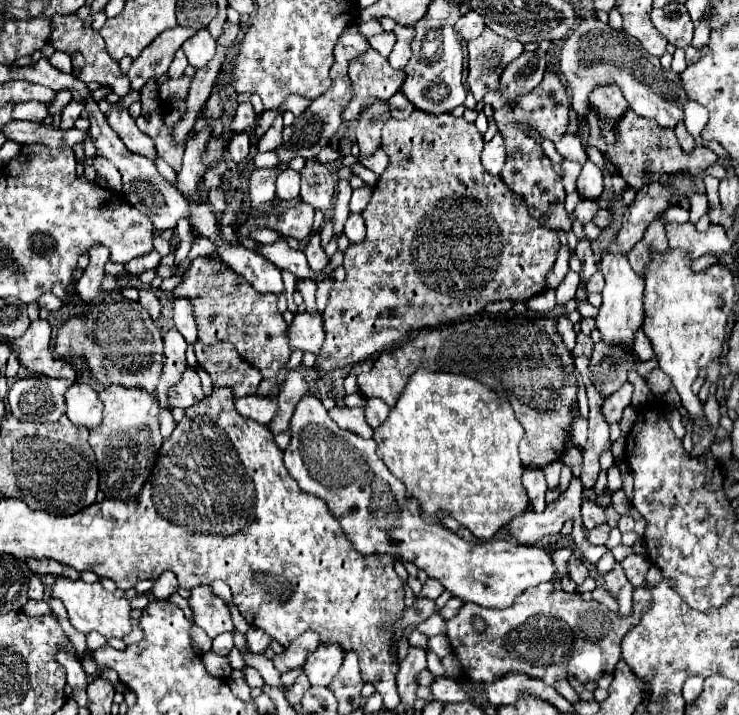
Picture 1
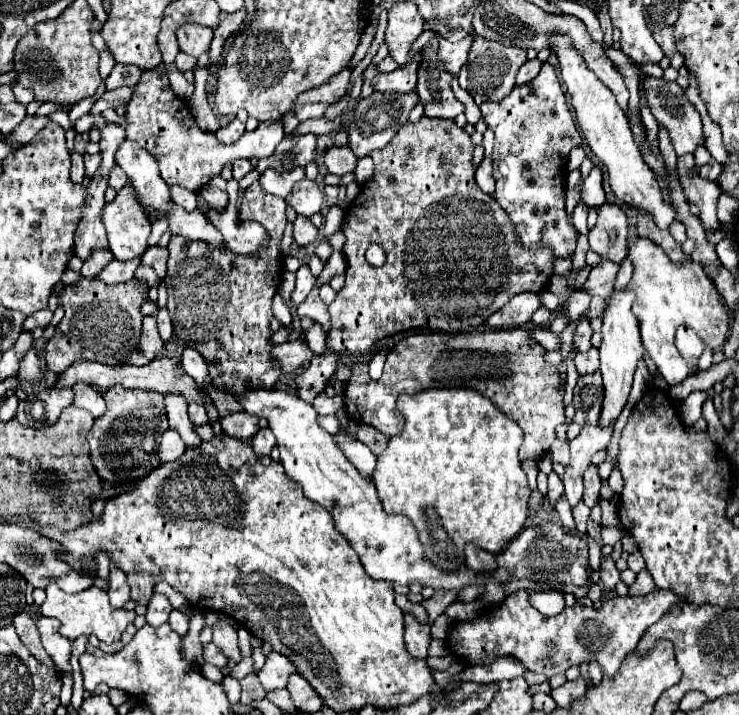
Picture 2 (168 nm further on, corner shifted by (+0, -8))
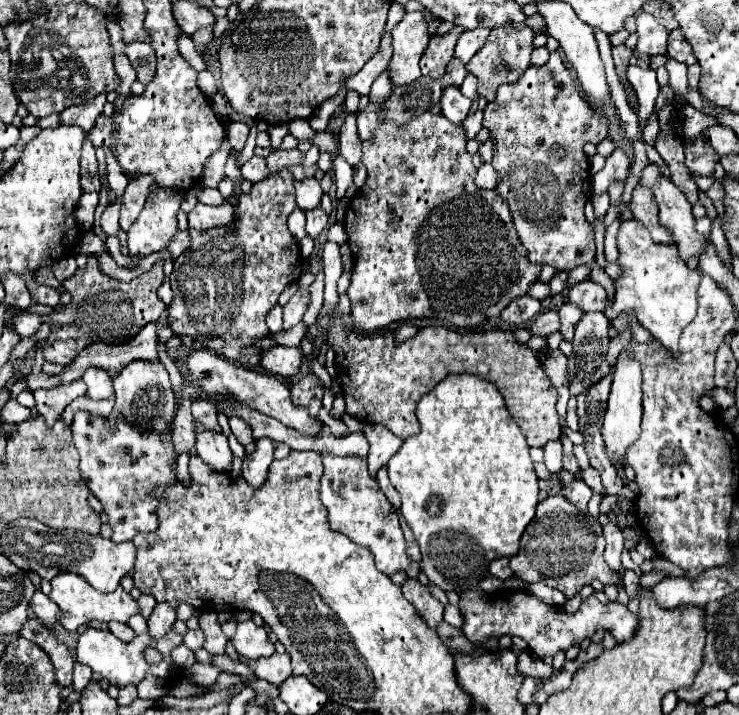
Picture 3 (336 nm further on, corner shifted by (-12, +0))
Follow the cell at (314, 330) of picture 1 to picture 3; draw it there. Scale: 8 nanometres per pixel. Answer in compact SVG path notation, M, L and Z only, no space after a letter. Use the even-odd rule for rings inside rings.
M274 346L264 352L264 368L272 370L278 376L294 376L300 372L304 362L304 352L300 346Z

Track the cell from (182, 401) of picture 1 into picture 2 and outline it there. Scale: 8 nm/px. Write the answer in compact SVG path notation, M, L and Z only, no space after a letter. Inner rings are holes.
M192 402L192 404L188 406L188 414L190 414L190 420L192 420L196 426L202 426L202 424L208 422L208 416L206 416L204 406L200 406L200 404L196 404L196 402Z

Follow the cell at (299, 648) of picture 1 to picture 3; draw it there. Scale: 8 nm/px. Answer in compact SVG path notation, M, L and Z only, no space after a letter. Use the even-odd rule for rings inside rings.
M274 652L270 658L258 658L254 662L248 662L248 666L254 670L258 678L264 678L276 686L280 686L292 674L290 656L286 652L284 654Z

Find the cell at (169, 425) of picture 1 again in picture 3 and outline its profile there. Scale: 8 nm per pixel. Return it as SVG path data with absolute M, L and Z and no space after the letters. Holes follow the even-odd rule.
M182 452L182 454L178 456L178 460L176 460L177 478L184 485L190 484L190 475L188 469L189 460L190 460L190 454L188 454L188 452Z

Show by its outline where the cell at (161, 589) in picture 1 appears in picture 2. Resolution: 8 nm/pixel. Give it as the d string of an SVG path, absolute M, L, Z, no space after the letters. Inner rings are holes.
M154 594L150 604L148 604L148 612L146 612L146 622L150 626L160 626L168 622L168 614L170 614L172 606L168 602L168 598L164 594Z

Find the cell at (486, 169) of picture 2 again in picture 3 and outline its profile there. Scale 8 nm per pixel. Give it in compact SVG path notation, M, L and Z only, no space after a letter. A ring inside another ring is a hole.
M484 164L478 168L478 174L476 174L476 184L480 184L480 188L496 188L496 182L498 182L498 174L494 170L492 164Z

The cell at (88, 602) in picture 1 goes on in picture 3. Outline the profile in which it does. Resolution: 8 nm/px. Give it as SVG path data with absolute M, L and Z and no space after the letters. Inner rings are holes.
M62 572L60 576L54 576L50 598L64 612L64 614L60 614L60 624L66 630L76 630L82 624L92 622L92 620L102 620L102 622L110 622L110 620L128 622L130 616L134 616L134 614L140 612L138 602L122 586L118 586L114 592L100 592L100 590L92 588L82 576L72 576L70 572Z

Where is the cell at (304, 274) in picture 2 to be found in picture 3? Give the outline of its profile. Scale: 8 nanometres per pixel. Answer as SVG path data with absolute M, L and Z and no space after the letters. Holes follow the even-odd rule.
M304 272L302 278L298 280L298 292L284 306L284 330L296 326L302 320L304 312L308 310L308 306L310 306L310 286L312 286L314 278L316 276L312 272Z

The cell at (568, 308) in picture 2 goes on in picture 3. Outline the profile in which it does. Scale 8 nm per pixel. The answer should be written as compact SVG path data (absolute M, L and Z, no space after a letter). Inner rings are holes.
M564 302L562 308L558 310L558 314L560 314L560 322L562 322L560 332L562 332L564 340L572 340L572 336L574 336L574 328L576 328L578 320L580 320L582 314L584 314L582 308L576 306L576 304L572 304L572 302Z

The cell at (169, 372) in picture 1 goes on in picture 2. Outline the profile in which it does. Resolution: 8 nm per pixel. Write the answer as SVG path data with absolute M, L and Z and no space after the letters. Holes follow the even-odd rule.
M166 394L166 414L170 428L180 434L180 438L188 448L198 448L198 444L202 444L200 436L194 430L194 424L188 418L188 404L182 396Z

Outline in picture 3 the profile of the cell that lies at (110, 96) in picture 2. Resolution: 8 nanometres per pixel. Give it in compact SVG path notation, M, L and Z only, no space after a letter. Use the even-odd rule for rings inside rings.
M98 94L84 104L72 104L60 114L60 124L80 124L80 128L88 132L102 114L104 104L106 104L106 94Z

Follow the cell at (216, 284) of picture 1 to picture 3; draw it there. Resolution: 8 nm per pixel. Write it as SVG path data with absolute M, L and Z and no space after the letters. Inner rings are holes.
M280 170L276 174L268 174L268 178L256 182L252 186L252 190L248 194L240 194L238 198L238 206L236 206L236 226L234 228L212 228L212 230L190 230L190 250L186 252L186 262L184 264L174 264L174 272L170 274L170 284L172 284L172 292L174 292L174 300L168 306L168 322L170 318L172 322L172 330L174 334L186 334L198 342L202 342L202 346L214 350L216 354L226 356L230 362L238 362L242 366L250 366L250 368L260 368L262 362L262 348L256 346L256 342L260 342L262 338L266 338L270 334L268 326L266 326L266 314L278 304L278 296L284 290L286 284L296 282L302 276L302 256L300 256L300 248L298 248L298 240L294 240L294 236L290 234L286 220L292 214L292 210L296 208L296 192L294 192L294 182L290 178L288 170Z

